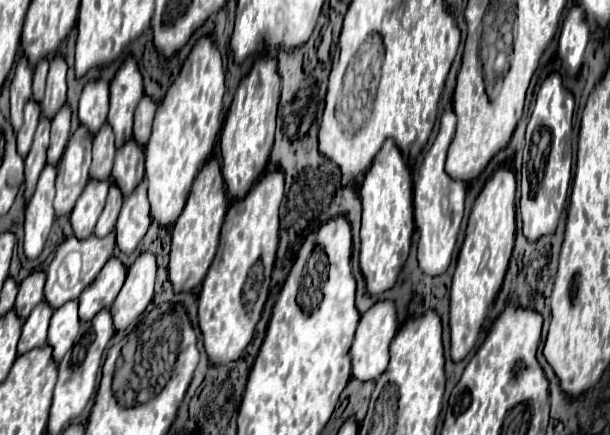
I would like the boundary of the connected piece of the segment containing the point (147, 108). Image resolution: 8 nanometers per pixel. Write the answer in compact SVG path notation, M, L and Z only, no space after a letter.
M144 95L140 99L140 105L136 107L134 113L134 139L140 145L146 145L148 137L150 137L150 129L152 129L152 119L156 113L156 101L150 95Z

